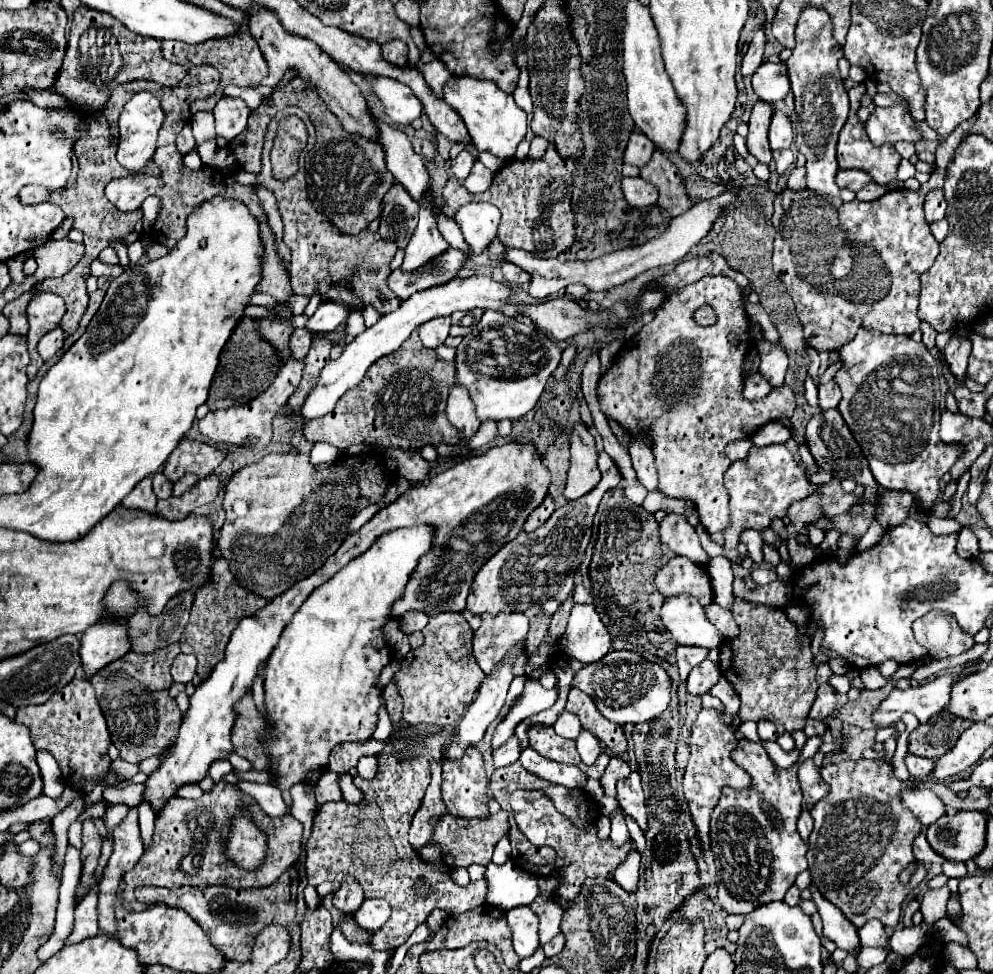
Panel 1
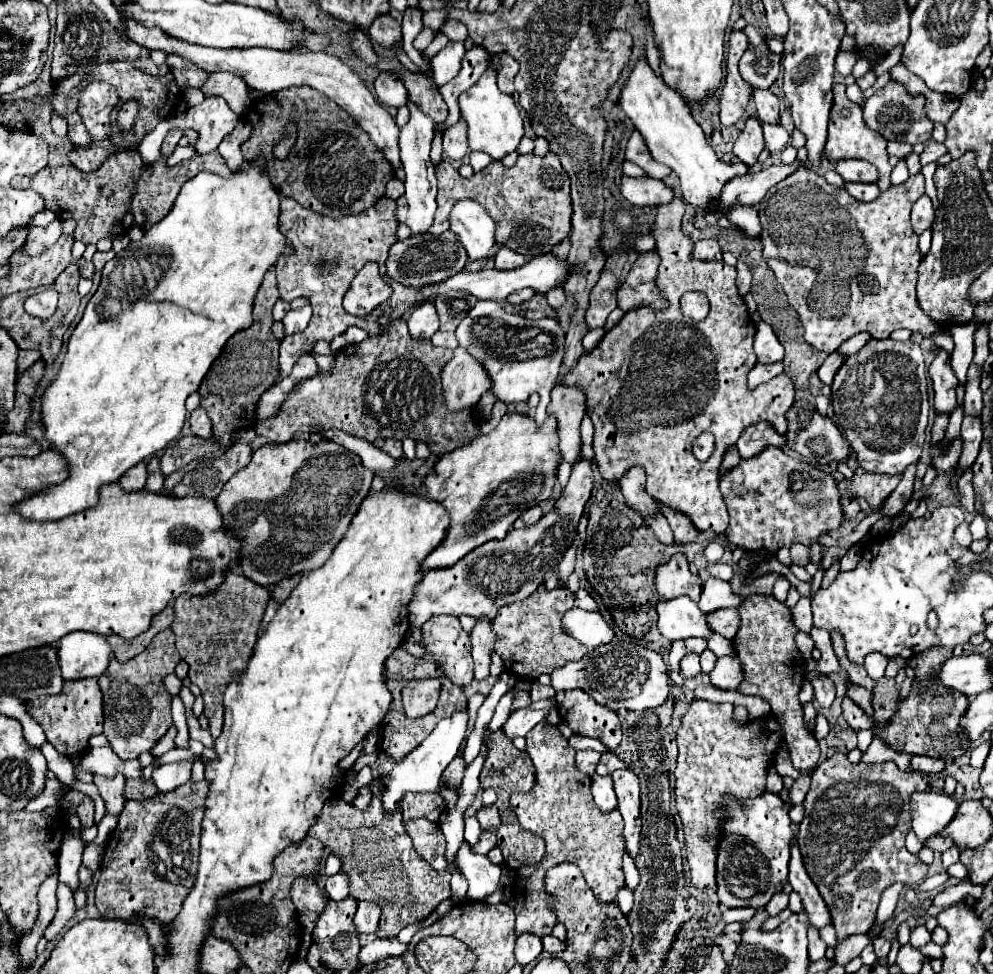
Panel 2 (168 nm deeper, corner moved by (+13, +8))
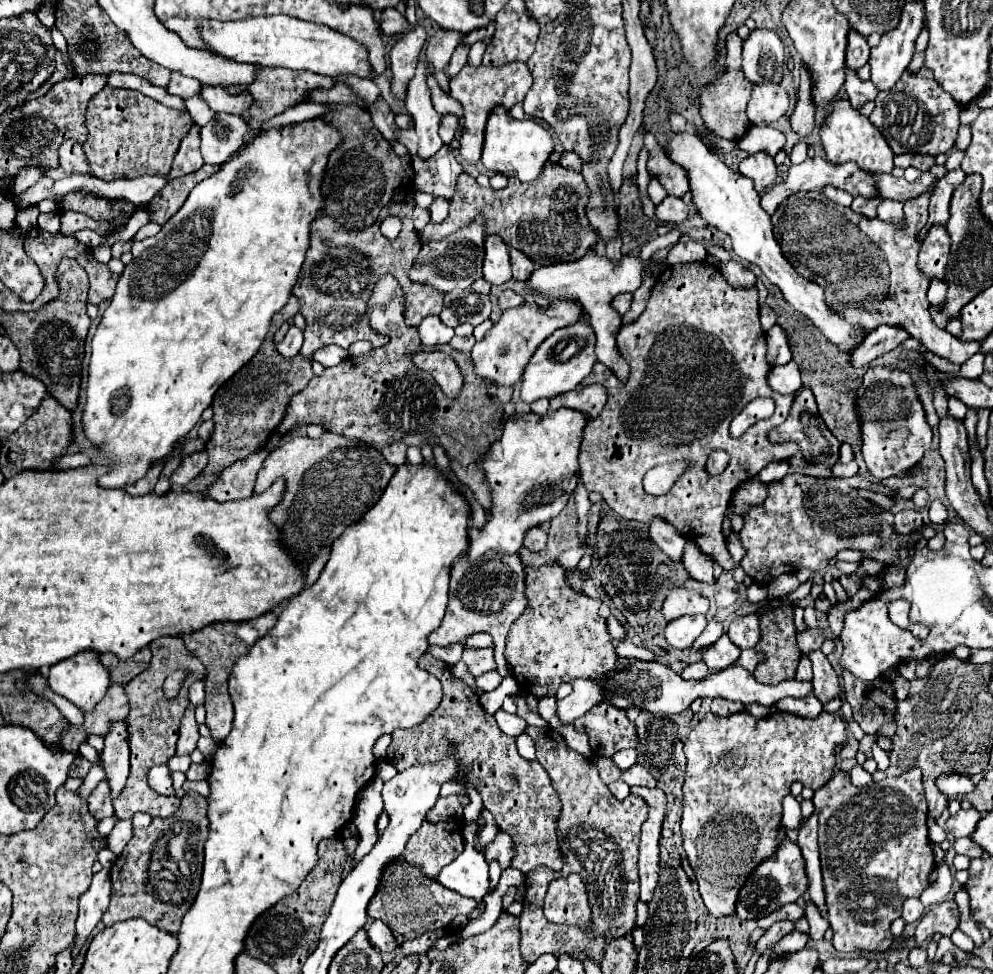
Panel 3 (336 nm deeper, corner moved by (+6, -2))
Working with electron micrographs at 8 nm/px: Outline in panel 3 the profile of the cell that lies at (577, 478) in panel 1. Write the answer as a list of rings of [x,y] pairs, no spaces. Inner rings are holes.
[[[588,385],[588,387],[576,387],[574,391],[562,393],[550,401],[550,409],[574,409],[588,417],[588,421],[594,421],[606,403],[606,389],[600,385]]]

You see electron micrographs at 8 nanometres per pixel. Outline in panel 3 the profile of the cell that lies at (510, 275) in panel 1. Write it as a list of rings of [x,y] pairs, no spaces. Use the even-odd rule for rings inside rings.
[[[508,247],[508,249],[510,249],[510,261],[512,261],[512,277],[516,281],[526,281],[530,277],[530,271],[534,271],[534,263],[518,249],[514,247]]]

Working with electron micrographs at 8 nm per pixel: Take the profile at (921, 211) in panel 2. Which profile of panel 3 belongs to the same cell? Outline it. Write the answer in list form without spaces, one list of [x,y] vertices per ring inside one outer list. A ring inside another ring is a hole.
[[[934,225],[928,229],[926,239],[922,241],[918,267],[928,279],[944,279],[944,267],[948,263],[950,253],[950,237],[942,225]]]

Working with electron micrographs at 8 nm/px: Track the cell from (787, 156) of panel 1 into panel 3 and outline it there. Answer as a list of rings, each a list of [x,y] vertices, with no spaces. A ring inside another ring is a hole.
[[[752,125],[750,131],[738,141],[738,147],[746,149],[748,153],[766,151],[770,155],[776,155],[784,143],[786,143],[786,137],[782,131],[770,125]]]

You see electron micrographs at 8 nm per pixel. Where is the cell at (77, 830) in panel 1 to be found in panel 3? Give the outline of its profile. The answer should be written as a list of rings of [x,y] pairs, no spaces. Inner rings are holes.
[[[105,868],[102,870],[106,871],[96,873],[90,889],[80,895],[80,901],[78,901],[80,911],[78,911],[78,921],[76,921],[76,947],[74,947],[72,955],[76,955],[80,951],[80,947],[86,943],[86,939],[90,937],[96,923],[102,919],[104,911],[108,909],[112,884],[109,870]]]

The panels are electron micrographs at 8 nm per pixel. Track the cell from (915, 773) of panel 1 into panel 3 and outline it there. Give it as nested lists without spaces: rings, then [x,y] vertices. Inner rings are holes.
[[[940,775],[936,779],[936,787],[944,793],[944,795],[950,795],[950,797],[956,797],[956,795],[962,795],[962,793],[970,793],[974,789],[974,783],[970,781],[970,777],[966,775]]]

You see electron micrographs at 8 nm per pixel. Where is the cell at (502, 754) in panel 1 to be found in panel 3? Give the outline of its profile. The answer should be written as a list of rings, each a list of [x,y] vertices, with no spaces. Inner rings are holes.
[[[576,679],[572,685],[574,685],[574,691],[568,697],[556,701],[556,717],[564,725],[572,723],[574,719],[582,717],[590,707],[604,701],[600,681],[596,681],[596,679],[588,679],[588,681]]]

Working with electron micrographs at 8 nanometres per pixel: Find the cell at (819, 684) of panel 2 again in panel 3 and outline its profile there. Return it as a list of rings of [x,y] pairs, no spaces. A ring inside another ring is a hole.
[[[814,651],[808,655],[812,661],[812,669],[814,669],[814,695],[820,703],[828,703],[832,699],[838,697],[840,693],[840,681],[838,675],[834,673],[832,665],[828,663],[826,655],[822,651]]]

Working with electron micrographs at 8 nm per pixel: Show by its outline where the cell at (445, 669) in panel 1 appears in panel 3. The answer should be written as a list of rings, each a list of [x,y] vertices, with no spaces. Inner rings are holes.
[[[464,647],[462,661],[468,665],[468,671],[474,677],[478,677],[490,669],[496,669],[494,649],[468,649],[468,647]]]

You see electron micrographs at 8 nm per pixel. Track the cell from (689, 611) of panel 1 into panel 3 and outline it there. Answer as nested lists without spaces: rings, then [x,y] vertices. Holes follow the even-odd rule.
[[[684,615],[668,621],[666,625],[666,641],[676,649],[688,649],[696,641],[696,637],[704,631],[706,617],[704,615]]]

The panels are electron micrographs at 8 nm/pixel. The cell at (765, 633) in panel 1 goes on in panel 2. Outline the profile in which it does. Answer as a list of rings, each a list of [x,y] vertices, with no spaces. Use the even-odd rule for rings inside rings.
[[[749,595],[739,607],[739,615],[741,629],[735,637],[735,651],[739,661],[749,667],[745,669],[745,683],[743,687],[739,687],[739,691],[747,695],[759,695],[769,701],[773,713],[779,717],[779,721],[783,721],[783,729],[787,729],[787,747],[793,767],[801,773],[801,777],[789,789],[789,797],[793,803],[803,803],[811,781],[807,771],[815,769],[815,765],[819,763],[819,745],[817,739],[811,737],[805,729],[803,707],[797,699],[805,677],[805,661],[795,647],[797,627],[793,625],[789,609],[771,595]]]

